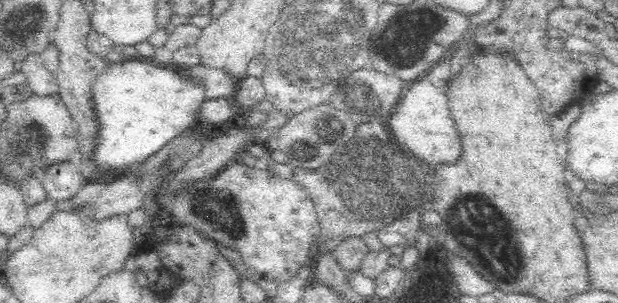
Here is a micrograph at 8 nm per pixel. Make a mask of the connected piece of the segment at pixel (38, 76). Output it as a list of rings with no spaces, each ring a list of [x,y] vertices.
[[[29,57],[29,61],[23,63],[20,76],[35,96],[59,97],[58,80],[41,64],[40,57]]]

